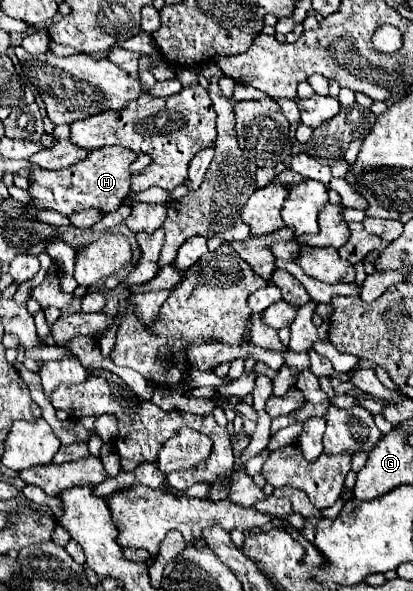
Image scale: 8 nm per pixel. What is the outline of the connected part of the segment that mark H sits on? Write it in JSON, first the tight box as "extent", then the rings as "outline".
{"extent":[29,146,137,216],"outline":[[[103,146],[99,150],[91,150],[83,162],[73,164],[63,170],[35,170],[29,176],[33,202],[29,206],[49,208],[61,212],[65,216],[87,208],[99,208],[101,212],[113,212],[123,204],[123,196],[129,190],[129,166],[135,162],[137,154],[131,154],[129,148],[123,146]]]}

